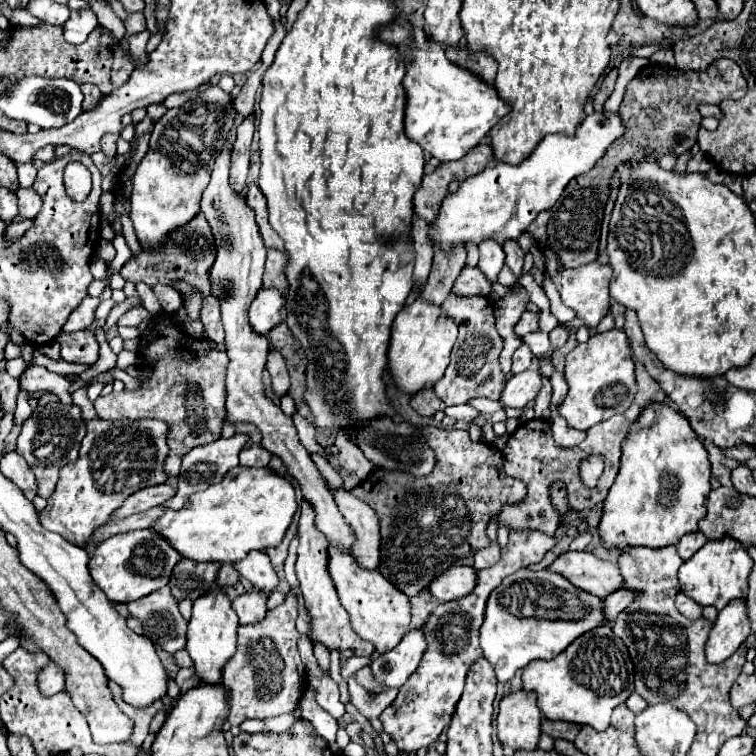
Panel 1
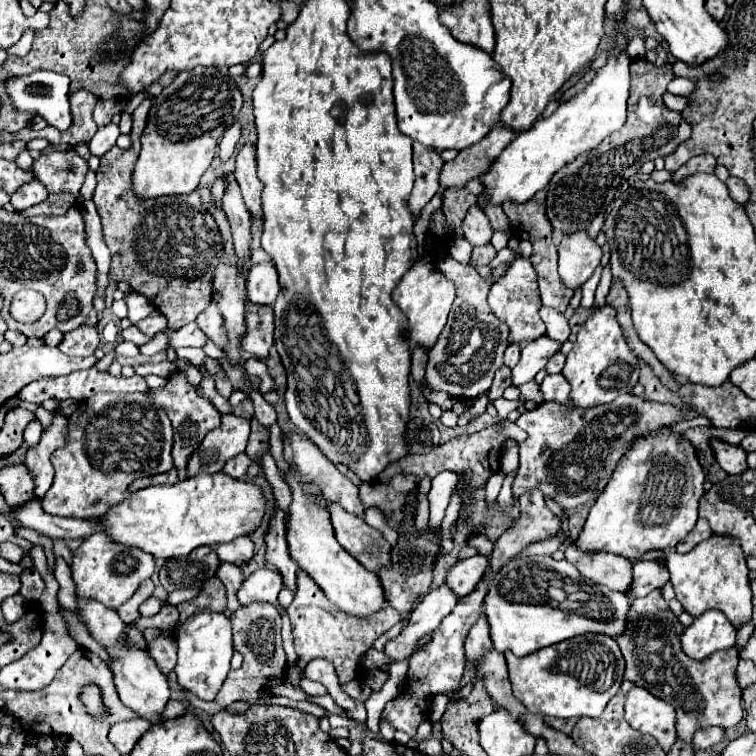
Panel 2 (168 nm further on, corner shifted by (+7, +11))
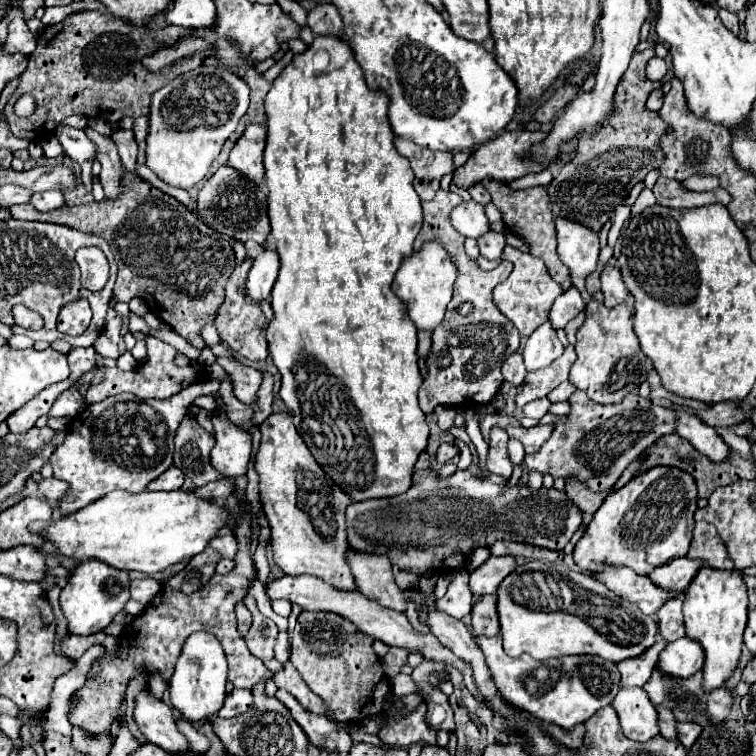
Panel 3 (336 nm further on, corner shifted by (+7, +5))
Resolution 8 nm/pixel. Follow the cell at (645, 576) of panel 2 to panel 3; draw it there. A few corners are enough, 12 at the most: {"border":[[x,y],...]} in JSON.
{"border":[[676,558],[650,578],[666,590],[686,590],[704,562]]}

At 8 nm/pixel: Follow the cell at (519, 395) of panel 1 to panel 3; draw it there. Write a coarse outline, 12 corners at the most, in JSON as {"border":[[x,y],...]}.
{"border":[[544,322],[530,334],[522,356],[526,370],[550,366],[564,346]]}

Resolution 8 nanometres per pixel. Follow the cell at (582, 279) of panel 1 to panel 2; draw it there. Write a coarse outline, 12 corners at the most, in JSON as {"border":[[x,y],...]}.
{"border":[[586,232],[562,238],[558,274],[576,290],[598,268],[602,248]]}

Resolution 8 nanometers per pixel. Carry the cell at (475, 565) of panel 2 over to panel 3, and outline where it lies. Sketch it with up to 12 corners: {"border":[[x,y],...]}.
{"border":[[514,556],[490,558],[470,574],[474,596],[494,594],[516,570]]}

